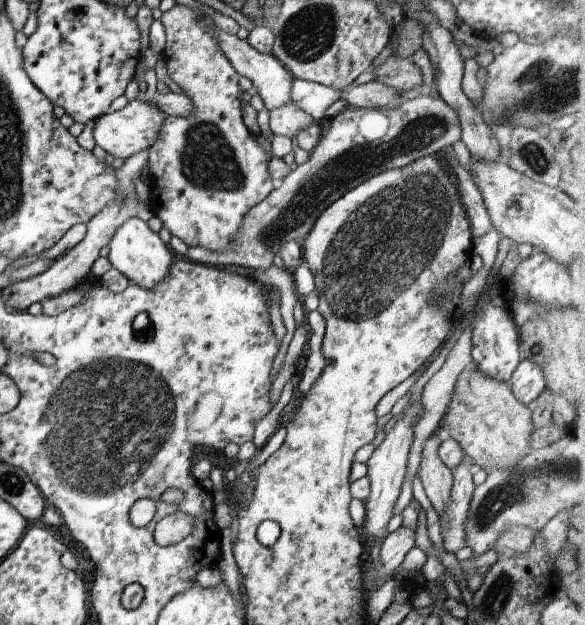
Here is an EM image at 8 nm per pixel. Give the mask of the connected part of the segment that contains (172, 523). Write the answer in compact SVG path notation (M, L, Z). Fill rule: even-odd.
M177 512L166 516L155 526L154 539L157 546L169 546L183 541L193 529L193 516Z

